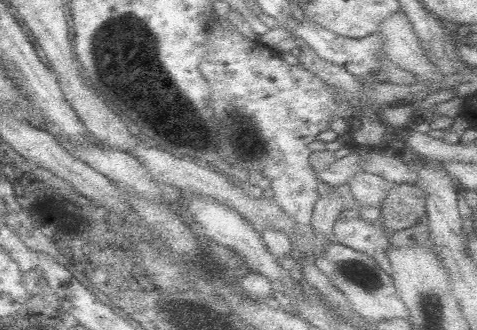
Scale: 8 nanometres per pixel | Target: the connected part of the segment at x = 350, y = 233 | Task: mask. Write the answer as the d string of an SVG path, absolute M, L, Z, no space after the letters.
M339 217L334 223L332 233L334 243L365 252L372 258L375 258L376 250L390 250L389 238L386 237L379 221L363 220L360 217L357 219Z

